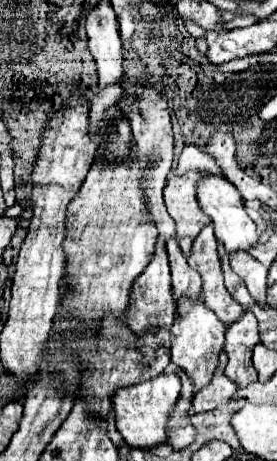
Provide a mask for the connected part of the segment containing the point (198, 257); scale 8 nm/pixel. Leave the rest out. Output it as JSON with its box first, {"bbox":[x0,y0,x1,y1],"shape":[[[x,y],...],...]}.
{"bbox":[189,223,243,325],"shape":[[[211,223],[203,227],[199,237],[195,239],[189,255],[189,263],[193,269],[201,273],[203,303],[207,303],[207,307],[211,307],[225,325],[233,323],[243,313],[243,307],[239,307],[239,303],[229,295],[223,283],[223,271],[221,271],[221,261],[217,253],[217,239],[213,235]]]}

